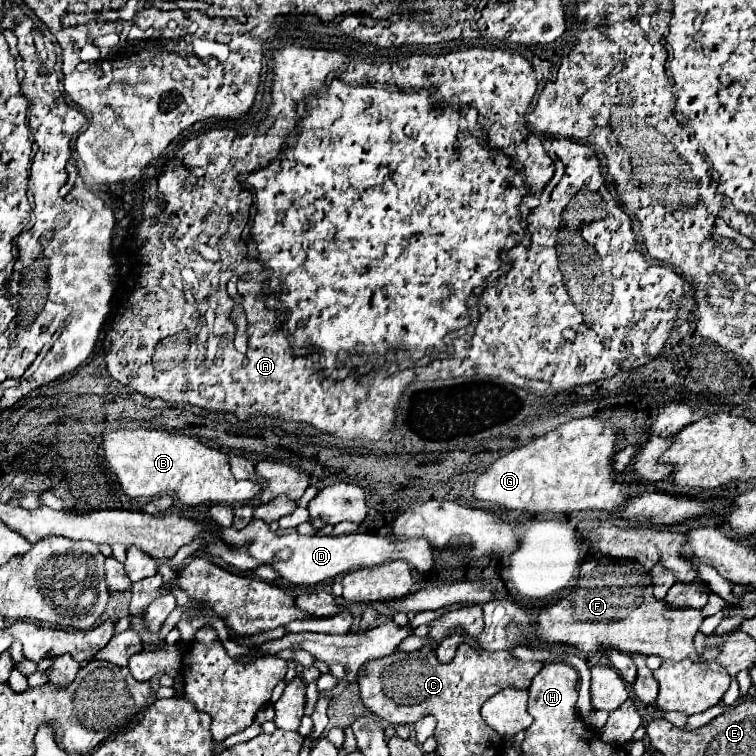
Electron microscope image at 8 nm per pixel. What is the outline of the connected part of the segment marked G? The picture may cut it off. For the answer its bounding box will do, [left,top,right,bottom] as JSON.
[474,418,634,512]

